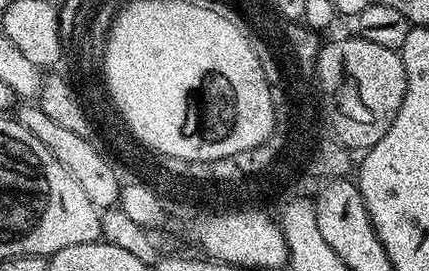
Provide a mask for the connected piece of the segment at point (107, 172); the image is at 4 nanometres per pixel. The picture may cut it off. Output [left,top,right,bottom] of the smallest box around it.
[17,104,121,208]

